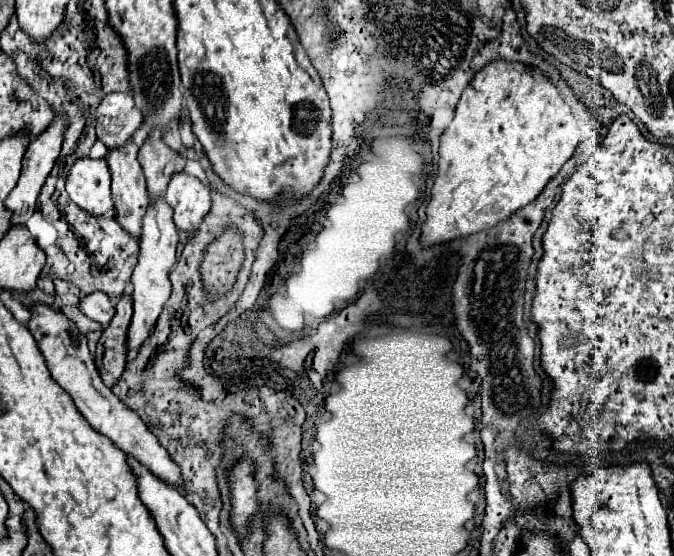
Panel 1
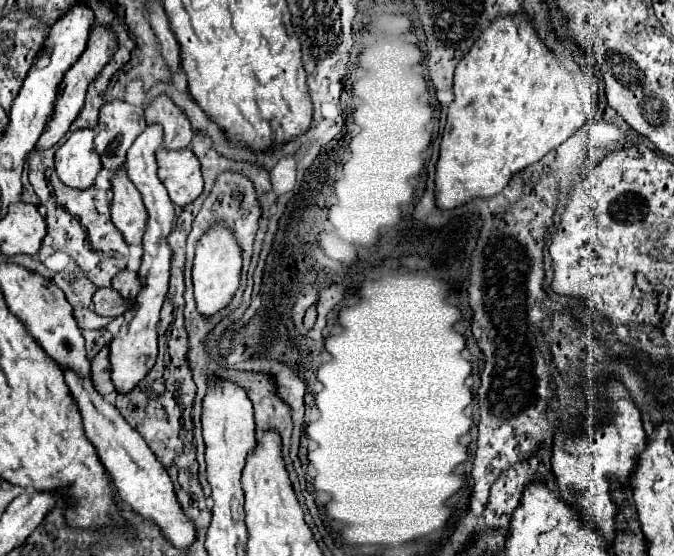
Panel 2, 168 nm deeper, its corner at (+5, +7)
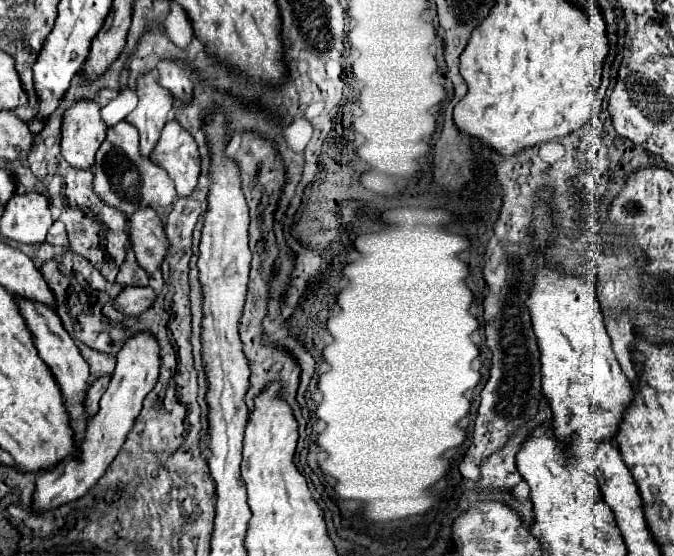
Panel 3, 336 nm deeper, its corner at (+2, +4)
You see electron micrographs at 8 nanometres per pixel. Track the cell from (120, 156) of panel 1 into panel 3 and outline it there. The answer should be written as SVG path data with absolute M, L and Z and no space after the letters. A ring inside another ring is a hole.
M153 207L137 209L127 219L127 235L131 247L135 249L139 265L149 275L153 275L167 253L167 237L155 209Z

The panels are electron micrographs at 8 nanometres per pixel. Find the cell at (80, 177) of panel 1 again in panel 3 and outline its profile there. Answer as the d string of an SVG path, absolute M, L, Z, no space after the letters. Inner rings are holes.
M93 101L75 103L63 119L61 155L75 169L91 169L95 153L103 143L107 125L99 115L99 105Z

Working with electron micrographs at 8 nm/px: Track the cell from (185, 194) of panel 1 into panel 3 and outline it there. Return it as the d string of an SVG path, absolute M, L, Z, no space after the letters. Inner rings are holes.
M169 121L161 131L151 161L167 171L169 179L175 183L177 197L193 193L201 171L201 157L195 139L177 121Z

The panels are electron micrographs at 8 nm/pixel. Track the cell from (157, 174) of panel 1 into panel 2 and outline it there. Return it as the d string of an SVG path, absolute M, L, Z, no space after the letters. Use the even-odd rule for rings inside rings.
M168 94L156 96L146 106L146 122L160 122L164 128L164 146L168 150L186 148L194 134L188 116L174 104Z

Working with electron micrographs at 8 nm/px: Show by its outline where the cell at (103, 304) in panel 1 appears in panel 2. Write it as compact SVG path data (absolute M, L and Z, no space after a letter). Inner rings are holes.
M98 288L92 300L94 300L94 310L100 316L116 318L116 316L122 316L130 308L130 302L122 298L114 288Z

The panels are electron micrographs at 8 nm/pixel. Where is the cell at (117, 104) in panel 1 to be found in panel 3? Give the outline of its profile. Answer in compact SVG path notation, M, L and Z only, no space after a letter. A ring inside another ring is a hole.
M119 121L107 129L107 137L95 157L93 187L107 205L117 207L125 215L131 215L143 205L165 207L175 199L175 187L171 185L167 173L139 155L139 135L129 121Z

